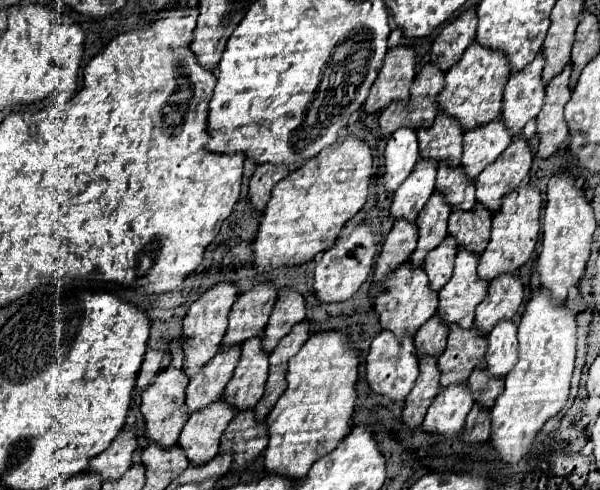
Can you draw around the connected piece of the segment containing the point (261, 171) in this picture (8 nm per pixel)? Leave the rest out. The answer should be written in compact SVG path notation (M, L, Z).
M258 164L252 180L250 180L250 200L256 210L264 210L270 200L270 192L278 180L286 178L286 164Z

